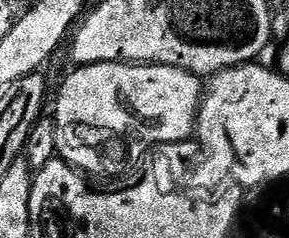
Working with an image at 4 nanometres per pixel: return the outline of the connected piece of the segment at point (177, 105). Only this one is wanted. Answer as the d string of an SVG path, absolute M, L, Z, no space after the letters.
M96 62L90 66L77 66L74 74L65 78L61 91L57 94L57 111L51 114L55 128L57 129L57 152L70 166L76 166L78 170L89 176L105 176L101 174L121 174L129 166L133 154L148 155L153 145L167 142L188 142L194 137L197 129L197 110L201 106L203 97L203 82L198 75L183 68L174 66L155 66L152 64L130 64L128 62Z

